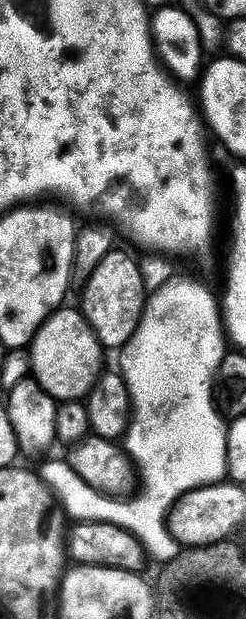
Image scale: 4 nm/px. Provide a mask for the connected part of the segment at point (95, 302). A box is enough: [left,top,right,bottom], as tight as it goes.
[80,250,148,349]

